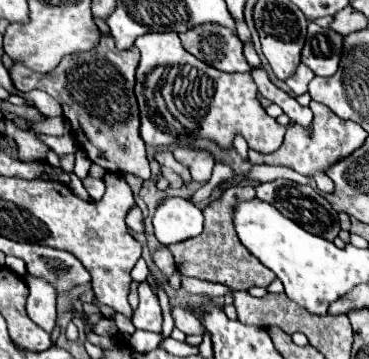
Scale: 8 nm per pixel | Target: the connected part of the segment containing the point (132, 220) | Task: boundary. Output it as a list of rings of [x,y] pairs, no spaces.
[[[135,203],[135,209],[127,215],[127,225],[129,225],[129,229],[133,229],[133,231],[139,231],[139,233],[145,233],[145,223],[143,223],[143,213],[141,213],[141,209]]]

